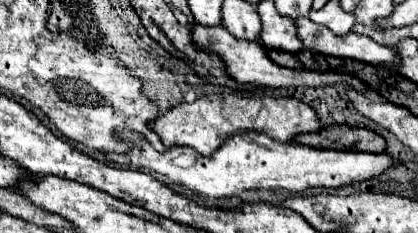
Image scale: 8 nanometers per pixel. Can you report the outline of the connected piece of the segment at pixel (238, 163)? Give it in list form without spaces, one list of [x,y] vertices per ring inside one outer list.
[[[242,132],[230,136],[212,156],[202,156],[194,148],[188,146],[176,146],[170,148],[170,152],[156,152],[150,144],[142,144],[142,140],[134,142],[134,148],[126,154],[106,154],[108,160],[134,166],[134,168],[146,168],[162,178],[166,178],[172,184],[180,184],[192,192],[196,192],[202,198],[228,198],[238,196],[244,190],[250,188],[284,188],[288,192],[304,192],[308,188],[340,188],[354,182],[366,182],[376,178],[378,174],[386,172],[392,166],[398,166],[398,162],[382,152],[382,154],[370,154],[370,152],[346,152],[346,150],[324,150],[324,148],[310,148],[298,142],[278,142],[262,132]]]

